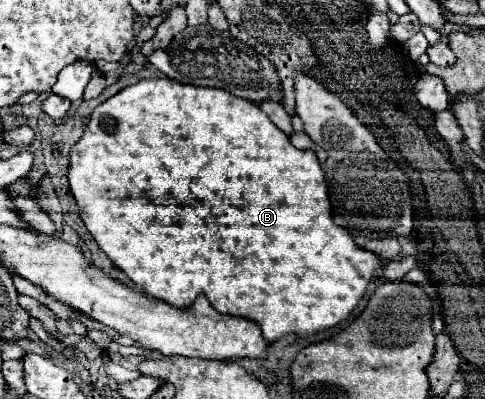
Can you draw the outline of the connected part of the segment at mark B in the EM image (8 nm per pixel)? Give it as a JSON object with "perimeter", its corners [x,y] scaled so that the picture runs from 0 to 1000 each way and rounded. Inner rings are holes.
{"perimeter":[[[348,195],[320,201],[287,201],[274,216],[254,221],[221,256],[200,266],[188,286],[188,301],[175,321],[171,346],[146,371],[146,411],[142,411],[142,471],[159,501],[163,536],[204,612],[204,622],[229,647],[229,657],[254,677],[295,732],[336,752],[361,772],[398,767],[410,732],[419,732],[435,767],[456,787],[497,792],[534,812],[542,847],[551,857],[579,852],[596,837],[612,847],[637,847],[662,827],[678,827],[699,817],[720,797],[720,787],[744,757],[757,712],[769,687],[790,667],[790,652],[769,632],[740,622],[720,591],[720,581],[687,556],[687,531],[674,486],[670,431],[658,416],[654,391],[641,376],[612,376],[600,366],[596,341],[579,331],[534,271],[530,261],[485,246],[464,226],[439,221],[406,221],[394,211],[369,211]]]}

